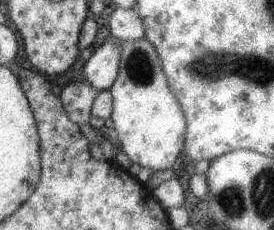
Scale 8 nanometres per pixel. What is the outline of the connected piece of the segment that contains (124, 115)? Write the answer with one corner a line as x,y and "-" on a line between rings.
148,40
120,41
120,57
118,73
109,90
112,96
110,114
113,130
109,133
115,142
119,140
121,151
131,160
132,164
151,168
154,173
170,171
175,158
182,155
186,122
180,104
169,90
165,75
160,67
160,60
155,47

